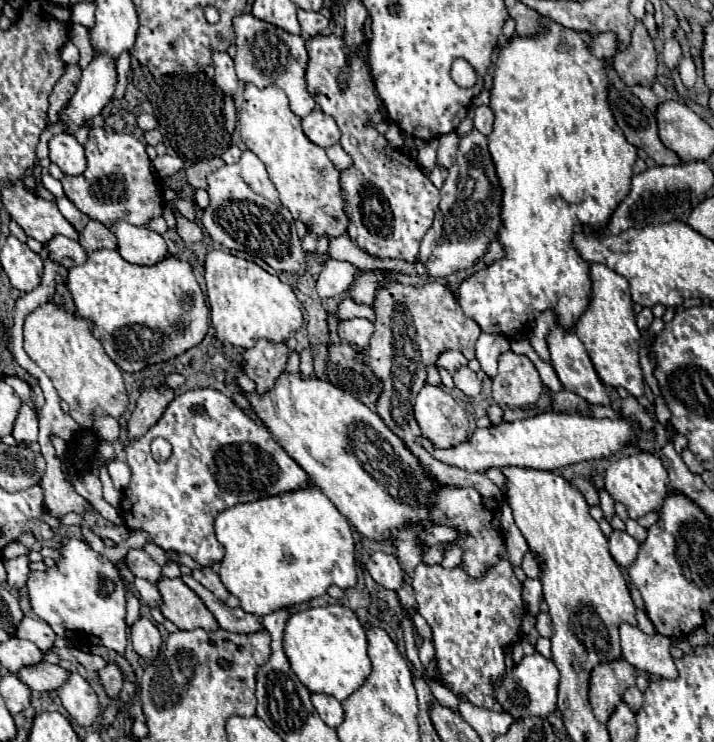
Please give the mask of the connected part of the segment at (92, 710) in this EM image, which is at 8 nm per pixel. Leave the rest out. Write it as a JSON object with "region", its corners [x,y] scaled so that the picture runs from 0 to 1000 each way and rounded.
{"region":[[[98,906],[95,916],[81,927],[81,938],[87,951],[112,978],[126,978],[134,973],[140,962],[137,938],[112,908]]]}

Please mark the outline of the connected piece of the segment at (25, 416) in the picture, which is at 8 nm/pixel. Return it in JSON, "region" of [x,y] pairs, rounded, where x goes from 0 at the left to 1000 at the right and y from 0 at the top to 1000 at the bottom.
{"region":[[[31,542],[31,547],[28,547],[17,588],[22,590],[22,596],[34,596],[34,598],[50,596],[50,590],[53,590],[53,563],[50,563],[50,555],[36,542]]]}

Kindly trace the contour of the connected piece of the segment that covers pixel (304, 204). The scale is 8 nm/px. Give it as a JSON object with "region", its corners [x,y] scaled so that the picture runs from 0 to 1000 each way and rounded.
{"region":[[[345,113],[339,143],[333,148],[333,178],[345,199],[370,218],[378,243],[389,256],[392,272],[412,294],[426,296],[445,318],[462,315],[471,321],[485,310],[487,294],[482,288],[482,270],[476,259],[476,232],[465,224],[457,205],[426,183],[420,159],[412,156],[401,127],[387,113],[373,119]]]}

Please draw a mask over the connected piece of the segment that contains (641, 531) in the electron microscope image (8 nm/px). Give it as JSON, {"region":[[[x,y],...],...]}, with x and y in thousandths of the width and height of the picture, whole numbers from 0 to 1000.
{"region":[[[880,701],[877,704],[877,717],[894,730],[894,733],[899,733],[899,728],[905,728],[905,712],[902,709],[896,709],[894,704],[888,704],[888,701]]]}

